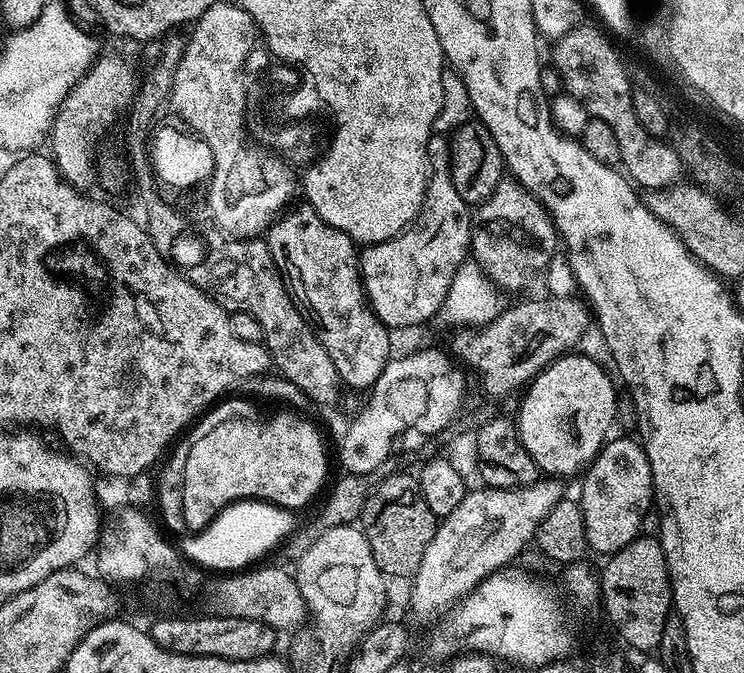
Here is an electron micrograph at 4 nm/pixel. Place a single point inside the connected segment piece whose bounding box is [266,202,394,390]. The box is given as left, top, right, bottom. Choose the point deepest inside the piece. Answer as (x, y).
(320, 267)

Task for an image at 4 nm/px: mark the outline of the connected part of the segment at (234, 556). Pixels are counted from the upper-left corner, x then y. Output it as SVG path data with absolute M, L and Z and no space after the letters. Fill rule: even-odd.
M242 500L229 504L211 520L201 532L183 537L182 552L193 565L204 568L221 568L228 574L255 565L267 552L281 547L297 531L298 524L291 511L276 504L264 504L258 500ZM261 508L261 512L259 512ZM204 567L204 568L203 568Z

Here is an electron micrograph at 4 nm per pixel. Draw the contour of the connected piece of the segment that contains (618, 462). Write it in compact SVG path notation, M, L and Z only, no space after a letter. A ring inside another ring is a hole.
M620 438L624 440L609 439L600 453L592 459L583 473L584 485L580 488L578 503L584 514L586 522L588 547L593 553L601 552L604 558L612 553L622 550L631 540L641 535L642 514L646 514L653 507L654 493L652 491L652 471L648 456L644 453L644 445L636 438Z

